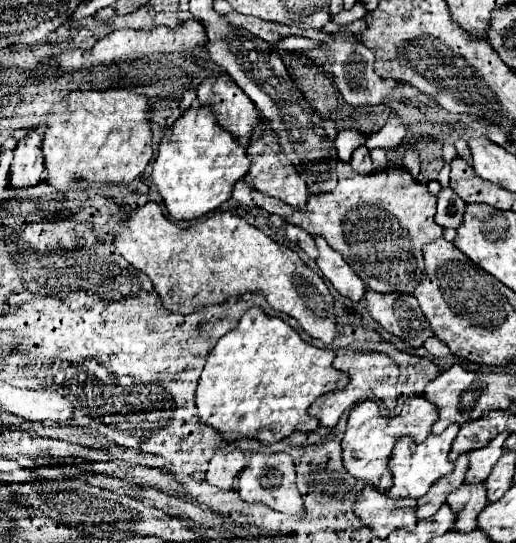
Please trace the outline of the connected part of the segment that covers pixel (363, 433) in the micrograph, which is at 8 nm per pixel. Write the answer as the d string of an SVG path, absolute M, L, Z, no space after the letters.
M423 395L407 397L405 407L401 411L401 415L397 415L397 417L381 417L377 403L371 399L355 405L355 409L349 415L345 437L343 437L345 469L353 477L363 479L365 483L371 483L373 487L377 487L381 491L389 489L391 487L391 471L387 467L387 459L391 457L391 449L403 435L411 435L417 443L427 439L437 417L439 417L439 411L435 411L435 403L431 403L429 399L423 399Z

